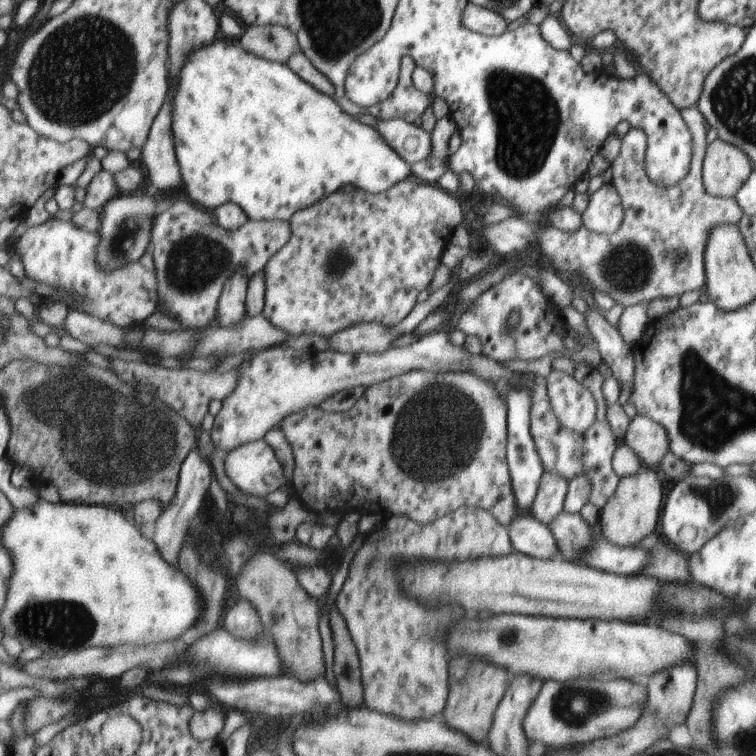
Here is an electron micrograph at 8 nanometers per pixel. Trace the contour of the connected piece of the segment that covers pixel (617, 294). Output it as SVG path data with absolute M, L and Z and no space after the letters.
M696 106L681 109L681 112L693 134L694 148L691 170L688 176L675 186L660 188L647 178L643 164L647 137L642 129L631 127L621 138L620 154L611 164L613 171L611 184L620 192L625 208L625 220L614 235L588 231L584 225L576 233L566 233L552 226L542 230L540 224L529 224L512 216L483 228L482 237L488 243L490 251L510 257L517 252L522 252L528 244L538 242L542 259L546 257L548 261L550 260L558 272L570 271L577 277L583 275L591 285L610 294L616 304L622 304L625 308L639 303L648 304L656 298L680 297L684 292L701 290L706 283L706 247L711 229L725 223L736 225L744 215L734 197L716 197L707 192L703 184L703 164L706 160L707 148L710 146L707 142L709 126Z

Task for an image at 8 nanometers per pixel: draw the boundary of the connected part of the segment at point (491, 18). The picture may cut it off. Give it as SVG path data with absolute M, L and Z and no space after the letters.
M468 2L461 13L462 24L474 33L484 35L500 35L507 30L509 23L492 10Z

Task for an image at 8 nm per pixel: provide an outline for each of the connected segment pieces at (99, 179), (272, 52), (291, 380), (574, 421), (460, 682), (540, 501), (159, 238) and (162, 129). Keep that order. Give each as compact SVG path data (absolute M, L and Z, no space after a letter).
M103 169L89 184L84 206L93 210L104 210L112 200L122 194L121 192L117 176Z
M257 25L246 28L246 34L242 36L244 48L252 48L252 52L264 52L267 60L280 60L284 63L299 52L299 40L290 29L281 25Z
M434 332L410 346L392 347L380 353L316 352L271 347L240 365L239 386L236 386L232 395L221 400L222 409L215 417L215 450L222 455L228 454L244 444L263 439L272 428L278 427L295 413L311 407L318 408L324 400L339 391L359 385L368 388L412 370L436 373L466 371L491 381L502 395L510 385L523 383L523 376L527 375L509 372L502 363L485 358L480 353L471 354L464 346L453 346L448 342L446 332Z
M553 370L547 378L547 393L559 425L583 434L594 424L597 403L594 396L568 373Z
M460 656L452 658L452 700L448 700L448 712L444 712L444 720L448 720L452 728L468 732L468 736L474 740L486 740L492 726L492 714L496 712L496 706L506 690L508 670L492 666L484 658L476 664L478 666L460 666Z
M543 472L538 495L530 509L539 522L547 526L560 515L563 511L563 504L566 502L569 486L570 482L559 473Z
M180 200L166 212L158 212L153 229L152 250L155 254L161 281L161 304L171 315L183 320L185 328L208 328L218 316L218 303L222 298L227 280L240 267L244 267L250 278L258 270L267 267L268 262L281 250L292 237L292 228L288 221L248 220L239 230L224 229L215 220L213 212L198 208L190 200Z
M174 92L172 100L164 106L163 112L152 128L148 143L143 147L143 161L155 190L164 194L176 192L185 185L179 157L176 151L173 126Z

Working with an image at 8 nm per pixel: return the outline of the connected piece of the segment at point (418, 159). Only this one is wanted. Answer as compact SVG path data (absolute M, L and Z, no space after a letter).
M399 117L377 121L374 127L380 137L395 150L407 164L424 164L432 153L431 133Z

